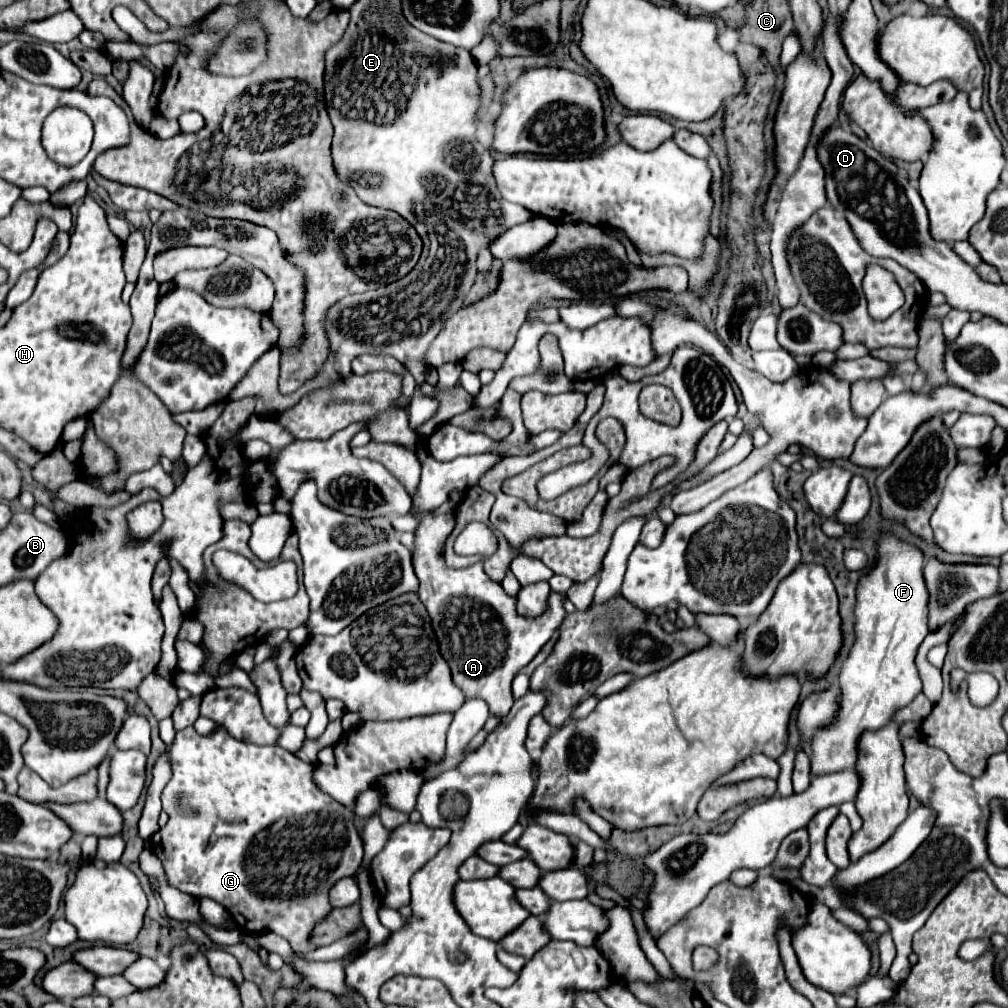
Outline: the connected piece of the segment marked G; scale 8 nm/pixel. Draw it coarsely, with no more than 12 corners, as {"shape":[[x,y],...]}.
{"shape":[[278,745],[168,747],[168,885],[314,951],[364,857]]}

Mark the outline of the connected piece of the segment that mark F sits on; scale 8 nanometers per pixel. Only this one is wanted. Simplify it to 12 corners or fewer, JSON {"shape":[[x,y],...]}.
{"shape":[[884,535],[858,583],[856,645],[812,775],[856,765],[858,739],[922,681],[924,555]]}

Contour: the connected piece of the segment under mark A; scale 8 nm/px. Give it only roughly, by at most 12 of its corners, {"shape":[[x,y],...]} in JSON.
{"shape":[[452,513],[420,515],[414,569],[454,683],[492,715],[566,617],[536,619],[480,563],[448,569]]}

